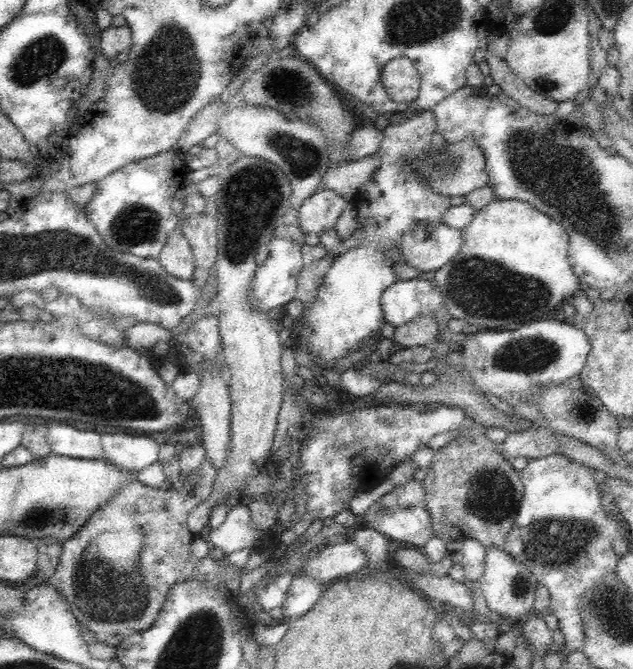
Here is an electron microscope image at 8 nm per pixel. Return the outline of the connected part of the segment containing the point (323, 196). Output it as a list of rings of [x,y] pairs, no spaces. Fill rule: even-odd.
[[[318,188],[298,207],[298,232],[320,235],[326,228],[334,228],[346,205],[338,193]]]

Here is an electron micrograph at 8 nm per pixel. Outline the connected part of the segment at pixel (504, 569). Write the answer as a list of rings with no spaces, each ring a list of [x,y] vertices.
[[[492,546],[487,549],[485,569],[477,584],[482,589],[492,617],[497,620],[511,618],[515,621],[522,621],[534,611],[533,604],[539,580],[524,563],[514,560],[502,548]]]

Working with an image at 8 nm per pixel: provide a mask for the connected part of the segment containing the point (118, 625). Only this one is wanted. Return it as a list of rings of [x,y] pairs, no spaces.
[[[206,458],[187,476],[180,492],[172,488],[151,488],[134,478],[123,485],[112,499],[98,506],[96,512],[86,520],[86,524],[63,542],[61,557],[54,572],[49,575],[47,584],[54,586],[65,598],[78,622],[88,626],[96,635],[94,640],[113,649],[122,639],[150,628],[168,591],[177,582],[196,579],[202,581],[204,587],[210,591],[218,589],[218,572],[222,571],[224,563],[212,559],[211,556],[192,556],[191,544],[196,535],[186,525],[192,509],[208,499],[216,488],[218,473],[219,470]]]

